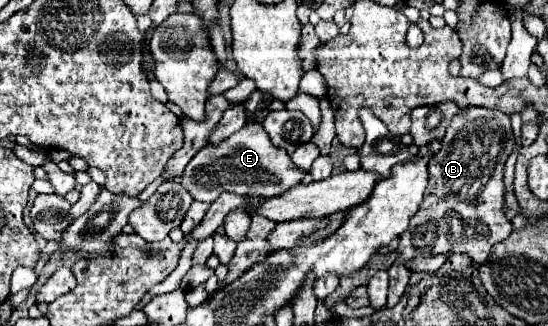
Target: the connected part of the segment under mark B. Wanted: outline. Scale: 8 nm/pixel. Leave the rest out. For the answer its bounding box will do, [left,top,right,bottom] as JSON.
[386,107,514,307]

